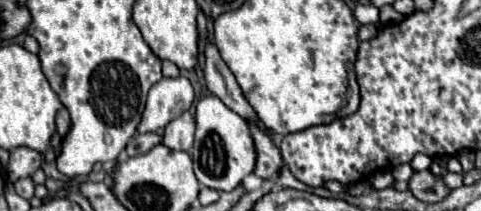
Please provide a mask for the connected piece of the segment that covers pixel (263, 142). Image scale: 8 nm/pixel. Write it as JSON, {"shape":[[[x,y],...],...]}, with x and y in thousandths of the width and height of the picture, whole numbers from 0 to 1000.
{"shape":[[[520,592],[520,611],[524,611],[528,678],[532,678],[532,725],[536,725],[528,820],[545,848],[578,839],[590,791],[590,754],[582,735],[582,706],[565,678],[565,659],[536,592]]]}

